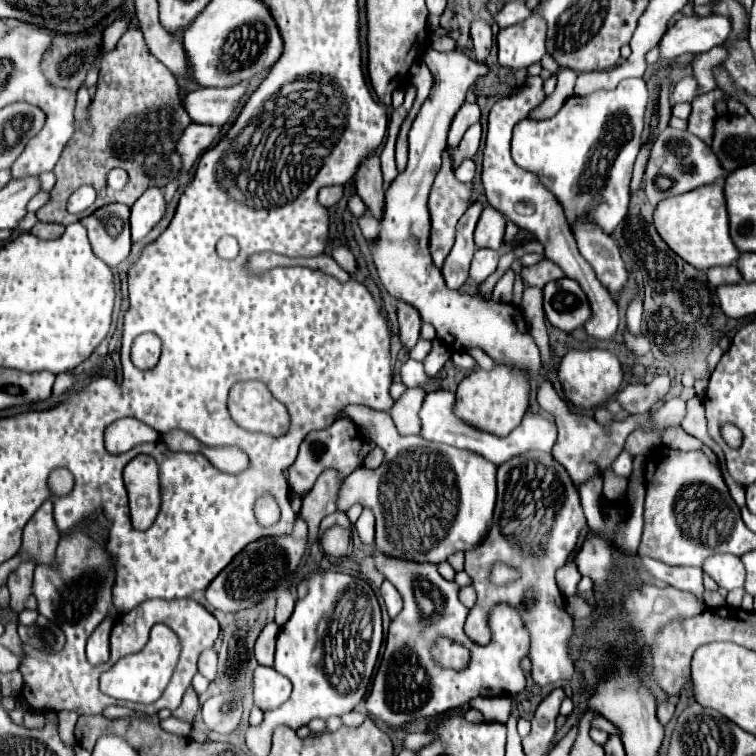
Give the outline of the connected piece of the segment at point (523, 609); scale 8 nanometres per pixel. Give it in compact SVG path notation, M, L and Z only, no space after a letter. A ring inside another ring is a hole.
M528 451L498 465L498 499L494 509L494 525L488 537L476 549L466 553L466 573L472 577L472 585L478 593L476 605L470 609L464 631L476 645L488 645L492 639L488 627L488 615L492 605L508 603L520 611L522 623L530 633L531 676L538 685L556 683L558 679L572 679L574 663L568 657L568 637L572 635L572 617L564 611L564 597L558 591L554 573L566 563L574 551L580 531L586 525L586 517L580 505L578 489L568 477L568 471L550 455L540 451ZM542 525L542 549L532 551L526 545L528 529ZM494 563L506 563L516 569L520 577L504 587L490 583L490 569Z

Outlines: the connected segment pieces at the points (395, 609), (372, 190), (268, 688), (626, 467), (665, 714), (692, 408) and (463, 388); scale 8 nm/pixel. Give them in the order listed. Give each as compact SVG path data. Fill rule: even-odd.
M384 581L384 583L382 583L380 593L382 593L382 599L384 599L384 603L386 603L388 615L394 619L394 617L402 611L402 597L400 597L400 593L390 585L390 581Z
M378 155L368 157L356 173L356 191L370 209L370 213L380 221L384 215L384 187L382 187L382 171Z
M258 665L254 671L254 705L262 711L280 707L292 693L292 683L288 677L272 667Z
M624 449L624 451L618 455L618 459L612 463L614 473L616 473L616 475L624 475L624 477L628 477L628 475L632 473L632 461L634 461L634 457Z
M664 701L658 705L658 719L662 725L666 725L672 715L674 715L674 703L672 701Z
M694 397L688 401L688 413L682 421L682 429L694 437L698 437L700 441L704 441L708 447L712 445L712 439L706 431L706 417L704 417L704 405L700 397Z
M494 365L492 371L474 369L466 379L462 379L462 383L456 389L454 415L480 431L504 437L516 425L520 425L528 409L528 393L530 393L530 381L526 373L512 371L502 365Z

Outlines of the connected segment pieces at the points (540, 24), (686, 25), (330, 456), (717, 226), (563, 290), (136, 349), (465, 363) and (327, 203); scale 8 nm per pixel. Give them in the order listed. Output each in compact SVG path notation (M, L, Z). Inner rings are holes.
M532 13L522 23L500 29L498 33L498 61L508 69L530 67L546 53L546 23Z
M726 15L708 17L682 17L678 19L660 41L660 59L674 61L680 55L706 53L716 45L722 45L732 31L732 23Z
M338 417L330 427L308 433L300 445L300 453L294 461L294 465L288 469L288 483L290 483L292 491L298 497L306 495L312 489L312 485L316 483L318 475L326 469L334 469L338 473L338 479L344 481L354 469L358 469L362 465L360 449L364 445L364 441L366 439L364 439L362 431L352 423L350 417Z
M712 183L660 201L654 209L654 227L658 235L666 241L666 245L696 269L706 271L716 265L726 267L736 263L736 259L740 257L728 233L726 199L720 183Z
M564 277L558 281L550 281L544 285L542 293L544 293L544 313L554 327L570 333L588 321L590 317L588 297L574 279Z
M152 333L139 335L134 340L131 348L131 360L133 364L141 370L150 370L155 367L159 361L162 349L160 338ZM150 343L150 349L144 351L144 347ZM158 349L158 353L156 353Z
M454 351L452 353L451 359L454 363L460 367L465 369L473 369L475 366L475 360L469 355L467 351Z
M332 185L332 187L322 187L320 193L318 193L318 201L324 205L324 207L332 207L336 205L344 195L344 185Z

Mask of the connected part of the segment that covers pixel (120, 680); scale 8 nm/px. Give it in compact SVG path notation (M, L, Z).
M156 624L150 631L149 641L140 653L126 655L114 663L108 671L100 675L100 691L108 697L136 703L154 703L166 689L172 679L174 667L180 655L180 641L177 635L166 625Z

